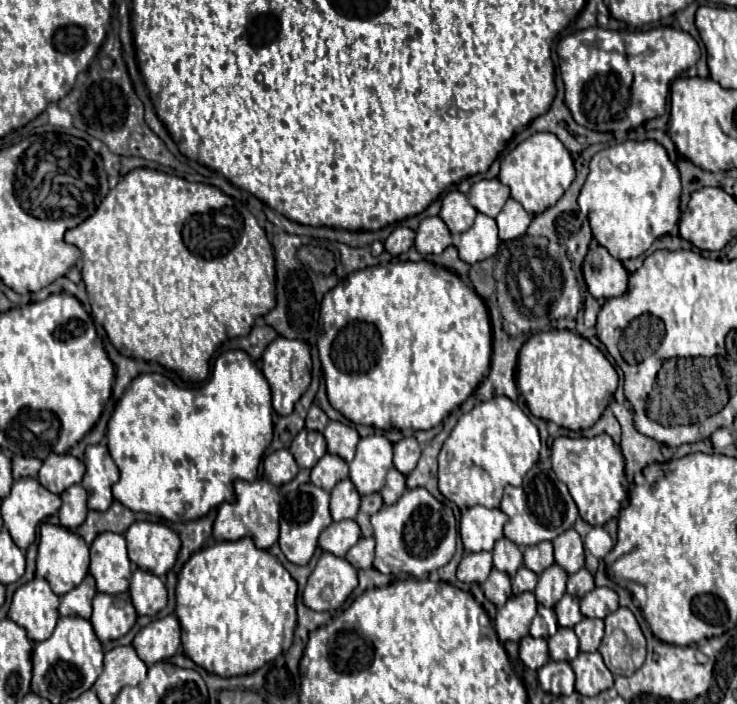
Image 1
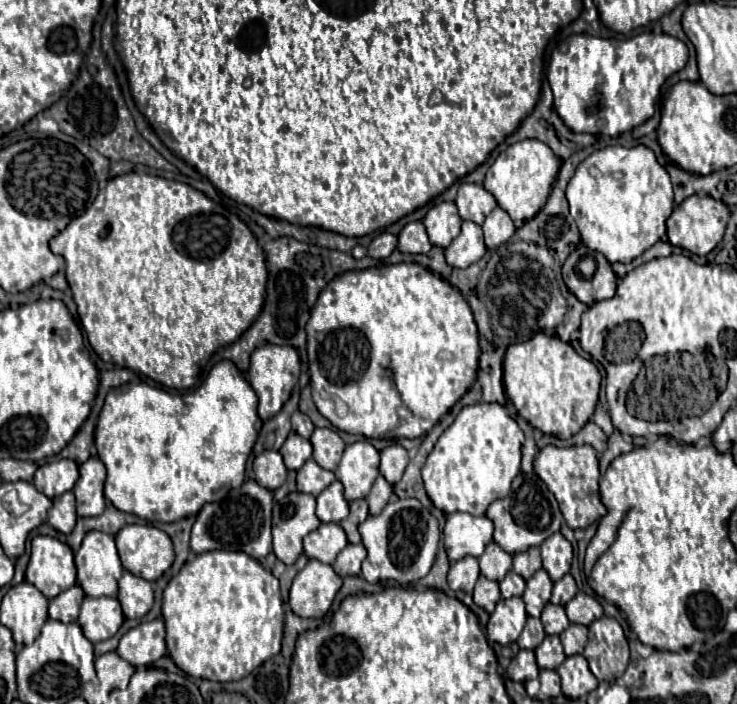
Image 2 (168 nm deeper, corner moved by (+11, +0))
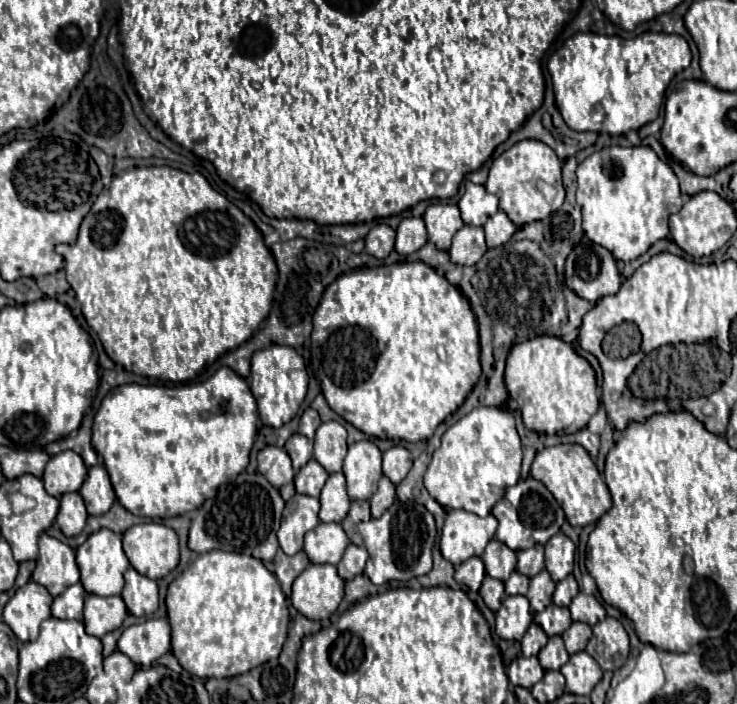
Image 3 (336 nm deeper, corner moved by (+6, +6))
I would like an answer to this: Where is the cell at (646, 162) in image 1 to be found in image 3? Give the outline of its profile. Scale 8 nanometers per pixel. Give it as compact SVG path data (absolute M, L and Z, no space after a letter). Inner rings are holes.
M604 147L578 165L578 205L582 209L582 227L590 241L606 247L616 259L632 261L646 253L658 239L668 237L668 217L682 209L678 177L674 171L658 159L650 147ZM614 161L622 167L620 177L610 177L604 167Z

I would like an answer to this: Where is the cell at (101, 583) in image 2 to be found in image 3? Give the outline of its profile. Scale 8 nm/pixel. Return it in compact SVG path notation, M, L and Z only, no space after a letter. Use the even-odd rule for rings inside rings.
M100 529L92 533L78 549L76 549L76 563L80 567L80 583L86 589L86 593L100 595L100 597L110 597L110 595L120 595L124 587L124 571L130 567L124 551L122 551L122 541L116 533L110 533L108 529Z

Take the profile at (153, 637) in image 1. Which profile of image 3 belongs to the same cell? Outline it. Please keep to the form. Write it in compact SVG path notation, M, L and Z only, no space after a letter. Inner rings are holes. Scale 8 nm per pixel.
M148 619L124 629L118 639L118 651L128 655L134 665L150 667L166 651L170 651L168 619Z

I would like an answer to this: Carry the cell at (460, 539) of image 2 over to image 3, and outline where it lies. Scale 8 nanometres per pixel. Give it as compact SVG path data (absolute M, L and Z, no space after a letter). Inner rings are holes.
M462 509L448 511L440 537L442 557L452 565L460 565L470 557L480 557L486 543L494 537L496 527L498 521L494 515L478 517Z

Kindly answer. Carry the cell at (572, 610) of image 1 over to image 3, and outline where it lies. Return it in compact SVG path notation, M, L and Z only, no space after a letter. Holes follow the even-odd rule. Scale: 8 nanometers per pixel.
M548 605L542 613L536 613L534 621L546 631L548 637L562 635L562 631L566 631L572 625L570 611L566 607L556 607L556 605Z

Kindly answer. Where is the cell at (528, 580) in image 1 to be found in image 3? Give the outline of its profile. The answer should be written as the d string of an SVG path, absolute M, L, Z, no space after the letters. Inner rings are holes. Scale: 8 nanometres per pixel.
M514 571L514 573L510 575L510 579L504 581L504 585L506 585L506 595L526 595L528 583L530 583L530 579L528 579L526 575Z

